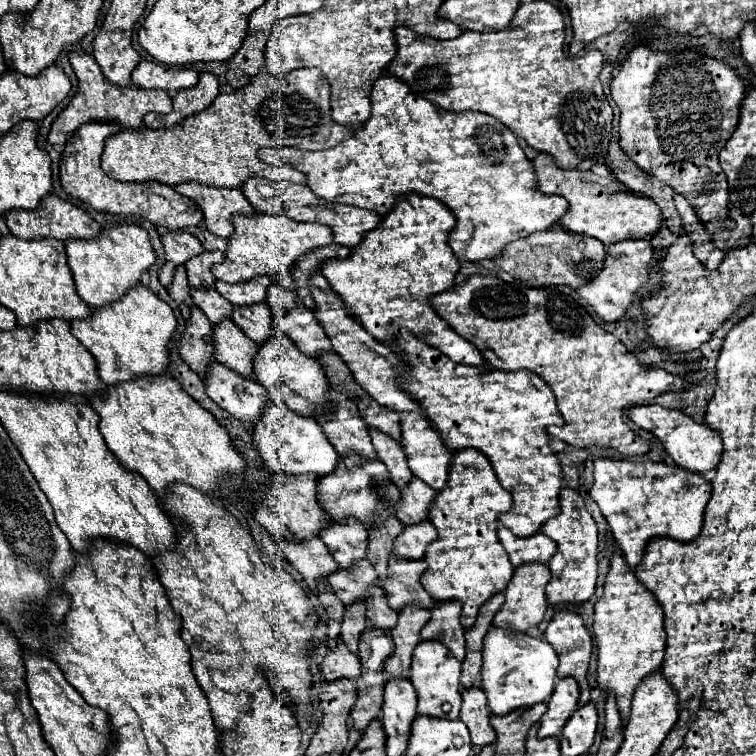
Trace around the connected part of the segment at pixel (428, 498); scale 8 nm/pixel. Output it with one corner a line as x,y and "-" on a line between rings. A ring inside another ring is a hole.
419,478
409,480
409,484
401,490
399,504
397,504
397,518
403,524
419,524
427,520
427,510
435,498
435,490
427,488

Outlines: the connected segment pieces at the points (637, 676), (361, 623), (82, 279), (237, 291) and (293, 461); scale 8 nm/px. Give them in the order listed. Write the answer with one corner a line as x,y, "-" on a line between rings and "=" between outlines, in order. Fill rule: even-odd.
621,552
611,556
611,568
605,578
605,592
595,604
593,632
599,648
597,682
601,690
609,690
617,698
623,720
631,714
631,700
641,680
661,666
665,654
663,608
657,598
637,580
=
355,600
349,608
345,608
343,614
343,624
341,624
341,638
347,644
347,648
351,652
357,652
357,644
359,644
359,636
367,626
367,618
365,618
365,602
363,600
=
121,224
103,230
97,238
69,238
65,240
67,264
73,272
79,296
91,306
101,308
123,296
129,288
141,282
141,274
155,264
155,252
151,248
149,236
141,226
=
257,276
255,280
247,280
247,282
239,282
239,284
227,284
227,282
219,282
219,280
215,282
215,290
221,296
225,296
233,306
263,302
269,286
271,286
269,276
=
269,402
267,408
263,408
263,414
259,416
257,424
253,426
251,438
265,466
271,468
273,472
287,472
287,474
313,472
317,476
325,476
327,472
333,472
335,464
339,462
339,456
335,448
331,448
327,436
323,436
319,422
289,410
285,404

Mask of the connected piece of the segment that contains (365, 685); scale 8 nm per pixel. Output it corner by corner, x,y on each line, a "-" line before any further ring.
363,668
365,672
359,676
357,686
359,686
359,696
355,706
351,708
351,718
353,726
359,732
365,732
371,720
377,718
383,702
383,686
379,686
379,676
375,676
371,670

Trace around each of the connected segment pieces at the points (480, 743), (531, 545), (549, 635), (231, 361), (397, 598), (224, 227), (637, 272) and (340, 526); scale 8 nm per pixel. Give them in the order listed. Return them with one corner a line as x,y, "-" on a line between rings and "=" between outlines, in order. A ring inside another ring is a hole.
463,688
463,706
461,706
461,720
467,724
471,732
471,742
473,742
473,752
477,754
483,746
493,744
497,734
489,724
489,708
485,700
485,692
481,688
=
499,524
497,536
505,552
509,554
509,560
513,566
521,566
527,562
547,564
557,550
557,544
549,536
545,536
541,530
529,538
519,538
519,536
513,536
513,532
507,530
503,524
=
557,612
545,630
547,642
555,648
559,656
559,676
573,676
579,680
581,698
579,706
589,702
589,682
587,682
587,668
591,660
591,634
585,628
583,620
575,612
=
223,318
219,326
213,326
213,356
227,368
255,380
253,376
253,356
257,354
257,344
249,340
229,318
=
395,554
389,556
387,578
385,580
377,578
375,584
385,590
389,606
393,610
401,610
409,602
427,610
435,606
435,600
425,592
425,588
419,582
425,568
427,568
425,560
409,560
=
185,182
175,186
181,196
195,200
203,212
205,228
221,238
231,238
233,214
255,214
253,206
247,202
241,190
237,188
217,188
199,182
=
639,238
639,240
621,240
611,246
607,246
607,256
603,270
599,272
597,278
593,278
589,284
577,288
579,296
589,302
589,306
605,320
605,322
615,322
621,316
625,316
629,304
631,304
631,294
635,294
649,278
649,262
651,262
653,250
649,240
=
349,518
345,522
331,522
323,532
321,540
329,548
335,562
343,568
349,568
355,560
365,558
367,552
367,528
363,522

